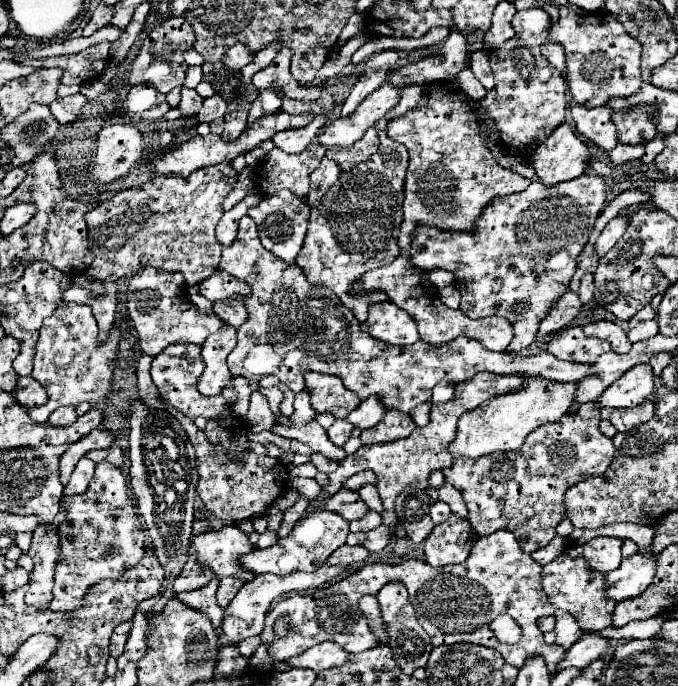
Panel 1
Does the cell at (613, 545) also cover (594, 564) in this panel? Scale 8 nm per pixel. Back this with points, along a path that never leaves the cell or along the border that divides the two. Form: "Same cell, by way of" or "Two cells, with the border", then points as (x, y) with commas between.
Same cell, by way of (600, 554)

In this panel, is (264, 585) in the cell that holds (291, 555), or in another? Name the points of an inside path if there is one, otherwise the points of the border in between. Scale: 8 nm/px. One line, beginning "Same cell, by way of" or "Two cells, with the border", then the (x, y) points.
Two cells, with the border (258, 575), (271, 573), (277, 576), (286, 576), (298, 571), (311, 573), (326, 563)

